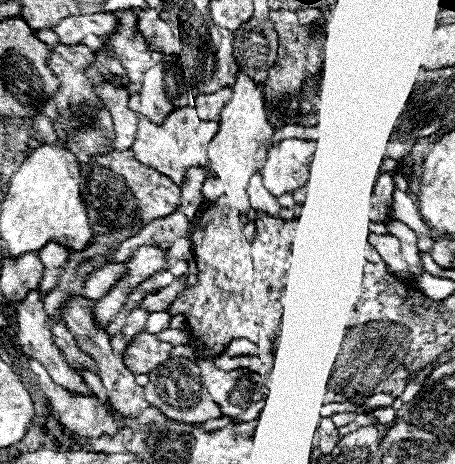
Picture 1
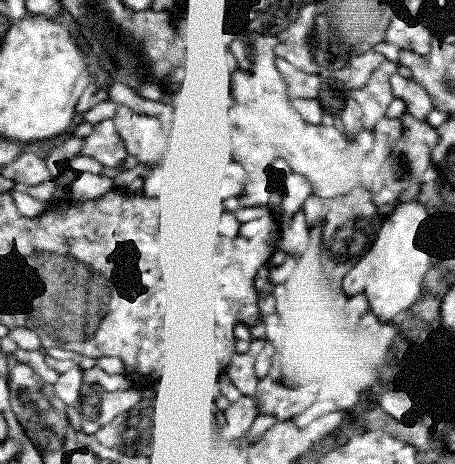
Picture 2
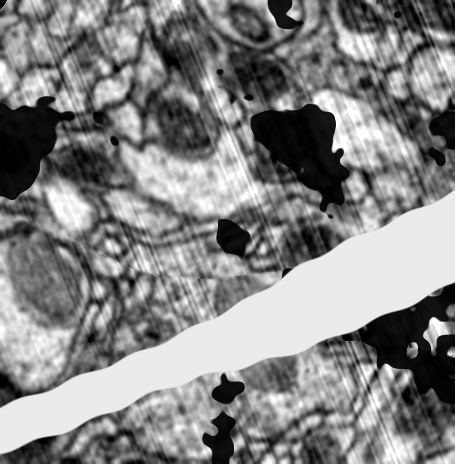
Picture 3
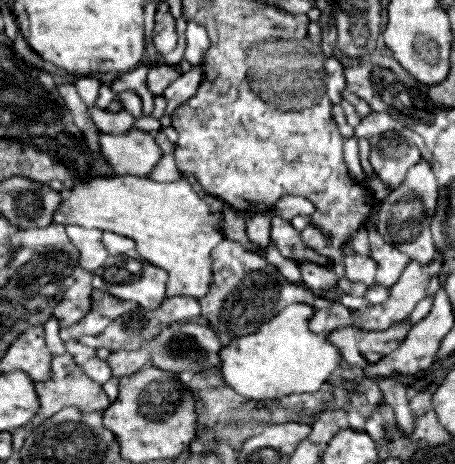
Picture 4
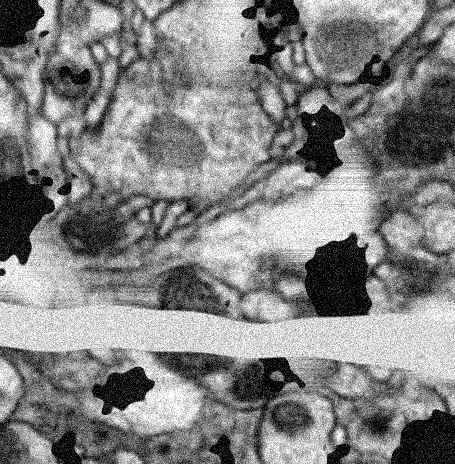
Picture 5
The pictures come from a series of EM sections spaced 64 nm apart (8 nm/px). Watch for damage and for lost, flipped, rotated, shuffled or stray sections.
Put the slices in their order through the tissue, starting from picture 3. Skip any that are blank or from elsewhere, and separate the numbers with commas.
3, 5, 4, 1, 2

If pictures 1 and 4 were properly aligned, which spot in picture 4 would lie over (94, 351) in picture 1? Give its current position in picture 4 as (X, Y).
(400, 311)

